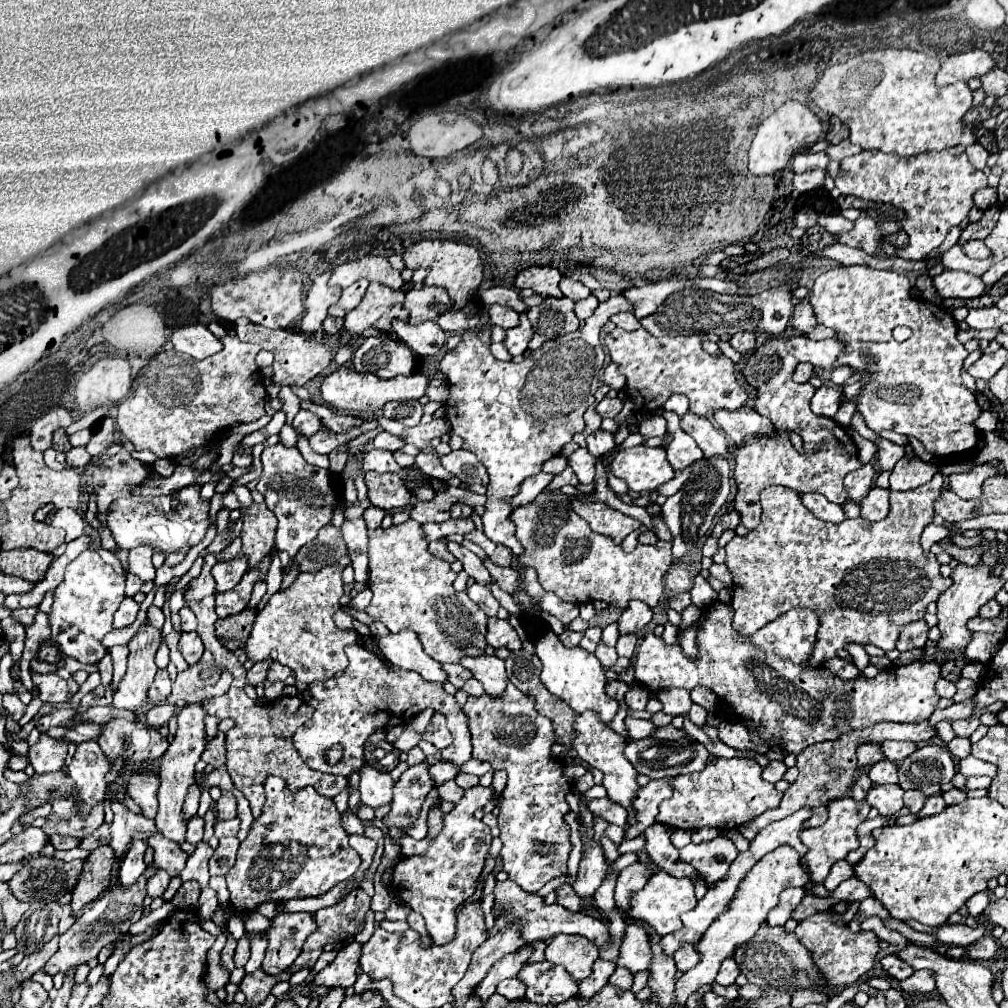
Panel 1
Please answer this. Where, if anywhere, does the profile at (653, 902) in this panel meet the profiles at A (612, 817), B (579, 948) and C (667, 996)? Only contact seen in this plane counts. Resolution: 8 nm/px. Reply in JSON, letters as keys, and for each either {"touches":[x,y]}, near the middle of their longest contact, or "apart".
{"A":"apart","B":"apart","C":{"touches":[652,928]}}

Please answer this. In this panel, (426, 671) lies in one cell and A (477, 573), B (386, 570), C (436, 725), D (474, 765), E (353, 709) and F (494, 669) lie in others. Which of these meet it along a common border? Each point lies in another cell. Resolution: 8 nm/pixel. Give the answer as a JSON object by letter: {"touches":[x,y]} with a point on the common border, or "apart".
{"A":"apart","B":{"touches":[419,641]},"C":"apart","D":"apart","E":{"touches":[413,671]},"F":"apart"}

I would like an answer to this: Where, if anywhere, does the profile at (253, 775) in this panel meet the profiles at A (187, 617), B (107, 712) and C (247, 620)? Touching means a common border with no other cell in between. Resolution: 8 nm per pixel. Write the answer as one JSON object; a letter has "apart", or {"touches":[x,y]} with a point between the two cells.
{"A":{"touches":[194,614]},"B":"apart","C":{"touches":[223,645]}}

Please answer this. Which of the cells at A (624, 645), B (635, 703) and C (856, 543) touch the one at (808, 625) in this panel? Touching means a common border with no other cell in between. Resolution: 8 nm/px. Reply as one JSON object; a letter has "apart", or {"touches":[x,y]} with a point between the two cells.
{"A":{"touches":[635,650]},"B":{"touches":[643,686]},"C":{"touches":[776,619]}}

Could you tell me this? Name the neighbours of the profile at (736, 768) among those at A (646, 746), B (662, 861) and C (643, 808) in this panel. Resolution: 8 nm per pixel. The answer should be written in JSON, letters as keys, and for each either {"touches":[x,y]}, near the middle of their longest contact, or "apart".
{"A":{"touches":[690,773]},"B":{"touches":[664,824]},"C":{"touches":[666,799]}}

